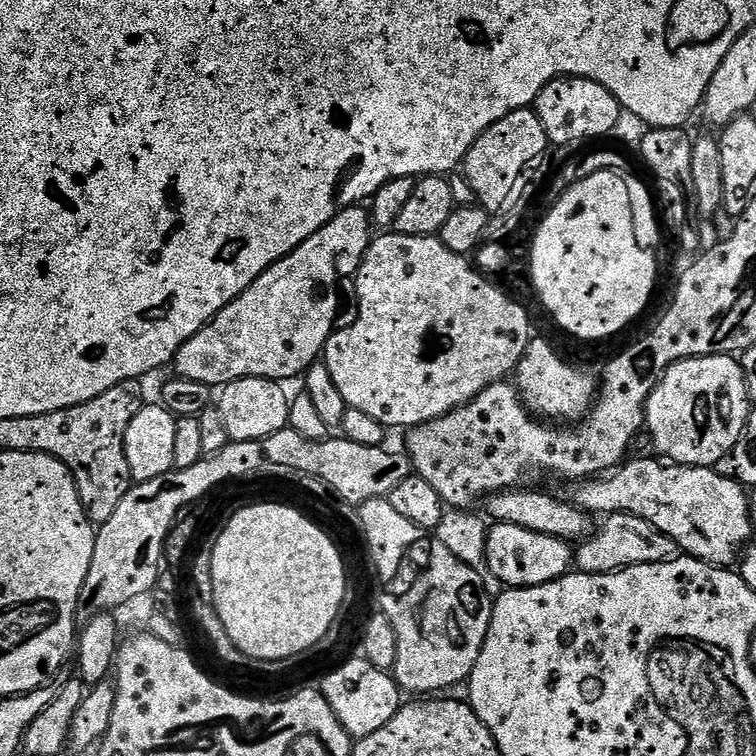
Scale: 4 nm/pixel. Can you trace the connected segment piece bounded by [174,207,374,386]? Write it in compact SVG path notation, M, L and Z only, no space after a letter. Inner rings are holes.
M341 207L322 230L310 234L302 246L266 269L241 296L234 298L234 302L226 305L205 328L194 334L194 338L182 345L174 361L175 375L209 386L223 386L247 376L277 382L303 377L308 368L321 359L326 342L337 327L340 276L355 277L373 239L374 225L369 209Z

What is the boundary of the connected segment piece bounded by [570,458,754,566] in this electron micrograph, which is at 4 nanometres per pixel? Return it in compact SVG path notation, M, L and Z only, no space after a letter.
M632 458L599 478L579 481L573 487L576 489L570 496L571 503L578 508L583 508L589 514L629 512L631 516L650 522L655 528L662 530L662 534L674 538L677 549L683 555L717 566L735 565L746 545L753 539L754 518L750 514L750 497L744 493L747 492L745 485L739 484L737 480L726 478L721 472L717 472L715 467L665 466L659 459L656 460Z

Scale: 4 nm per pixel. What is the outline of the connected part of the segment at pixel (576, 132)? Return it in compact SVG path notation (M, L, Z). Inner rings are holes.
M560 76L551 80L538 94L534 105L538 122L546 130L549 145L564 148L567 144L580 144L583 140L596 142L613 135L616 123L622 117L622 109L614 94L593 80L581 76Z

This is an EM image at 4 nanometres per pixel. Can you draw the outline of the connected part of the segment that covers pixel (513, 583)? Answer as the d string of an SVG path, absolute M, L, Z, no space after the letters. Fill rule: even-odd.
M496 522L488 528L486 562L501 585L508 588L542 586L568 575L574 564L574 548L567 540L538 534L522 526Z

